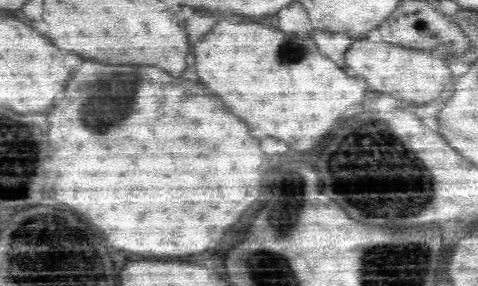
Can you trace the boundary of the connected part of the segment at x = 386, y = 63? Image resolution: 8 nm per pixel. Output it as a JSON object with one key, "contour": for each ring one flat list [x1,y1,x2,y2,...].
{"contour":[[366,39,364,42,354,42,353,46,345,56,348,68,378,94,388,94,402,102,424,106,442,96,442,92,454,84,448,60,386,42,366,42]]}

